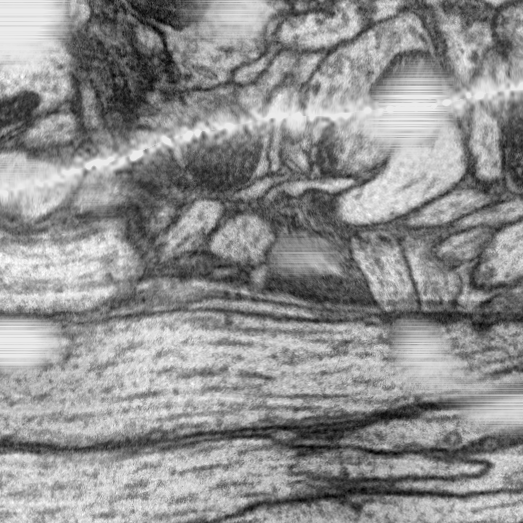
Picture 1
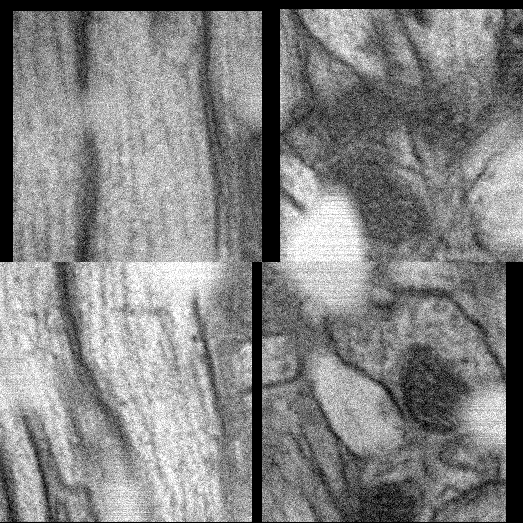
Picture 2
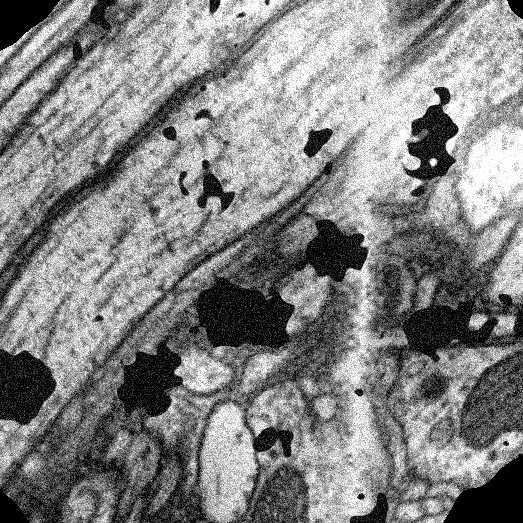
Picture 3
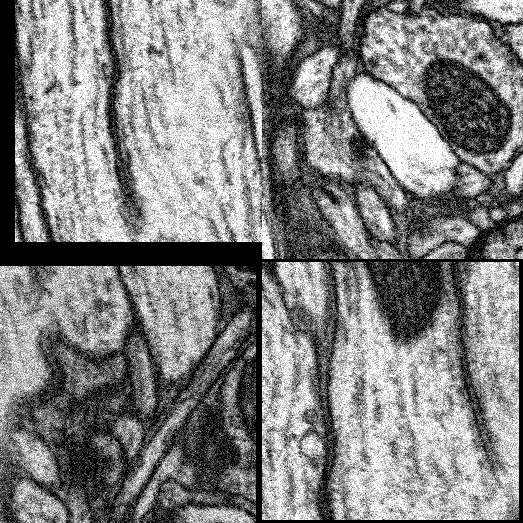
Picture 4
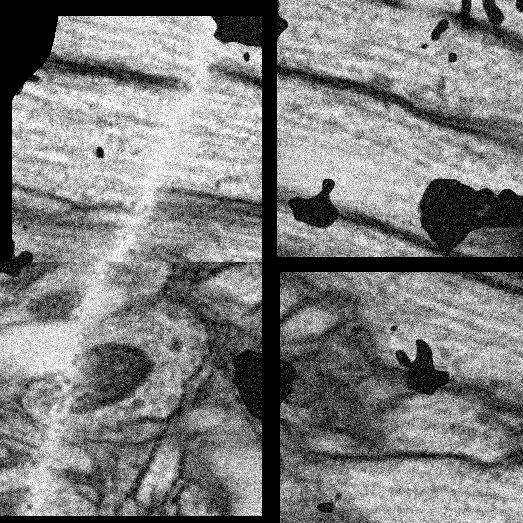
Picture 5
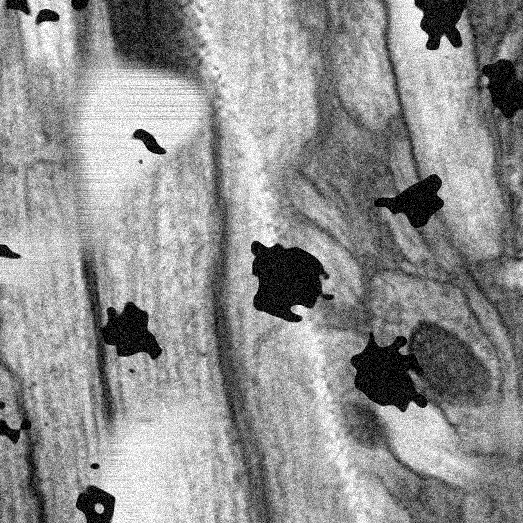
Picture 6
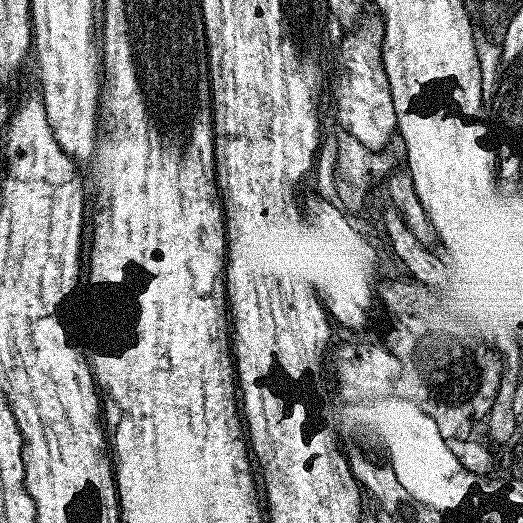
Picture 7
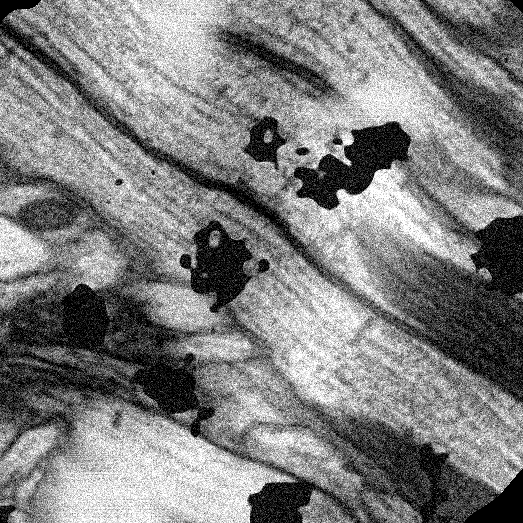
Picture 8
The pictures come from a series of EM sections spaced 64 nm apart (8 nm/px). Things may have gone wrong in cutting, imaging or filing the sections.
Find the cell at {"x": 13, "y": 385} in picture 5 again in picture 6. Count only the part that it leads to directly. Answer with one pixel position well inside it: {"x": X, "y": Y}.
{"x": 484, "y": 443}

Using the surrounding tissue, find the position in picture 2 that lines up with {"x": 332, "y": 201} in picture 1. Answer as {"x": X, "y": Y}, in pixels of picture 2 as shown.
{"x": 317, "y": 325}

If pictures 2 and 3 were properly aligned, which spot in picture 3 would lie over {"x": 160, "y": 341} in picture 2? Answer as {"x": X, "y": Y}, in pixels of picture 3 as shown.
{"x": 142, "y": 258}

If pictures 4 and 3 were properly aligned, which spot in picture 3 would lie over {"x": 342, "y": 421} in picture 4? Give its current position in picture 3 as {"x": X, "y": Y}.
{"x": 256, "y": 58}

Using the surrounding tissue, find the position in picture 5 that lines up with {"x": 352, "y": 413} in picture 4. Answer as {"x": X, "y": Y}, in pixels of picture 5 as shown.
{"x": 463, "y": 147}

